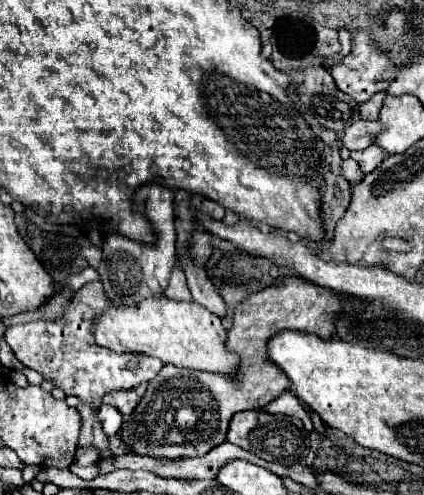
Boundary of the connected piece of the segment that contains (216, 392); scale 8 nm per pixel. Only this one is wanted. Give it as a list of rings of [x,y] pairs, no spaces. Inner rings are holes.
[[[279,277],[275,282],[283,282],[278,287],[268,287],[256,295],[250,295],[234,311],[232,327],[228,329],[226,349],[240,355],[240,365],[236,373],[208,373],[182,369],[176,365],[164,365],[160,373],[148,383],[144,399],[136,409],[124,419],[118,437],[126,451],[150,457],[200,457],[210,449],[226,441],[228,425],[234,413],[246,409],[260,409],[280,397],[290,381],[276,365],[266,357],[266,341],[282,329],[296,329],[306,333],[316,333],[324,339],[334,335],[332,315],[342,309],[344,295],[330,289],[320,289],[300,277]]]

